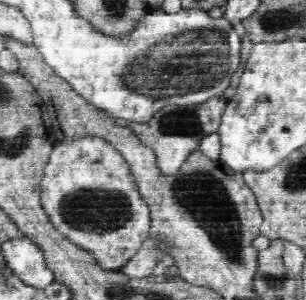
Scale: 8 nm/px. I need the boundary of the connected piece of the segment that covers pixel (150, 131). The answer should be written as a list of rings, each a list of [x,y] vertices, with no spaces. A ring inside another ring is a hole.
[[[219,96],[194,106],[170,104],[158,110],[147,122],[138,123],[119,119],[117,124],[130,128],[144,145],[155,151],[157,167],[162,175],[174,175],[174,173],[180,172],[181,166],[188,160],[188,157],[198,150],[202,138],[218,131],[222,114],[228,103],[228,100]]]

